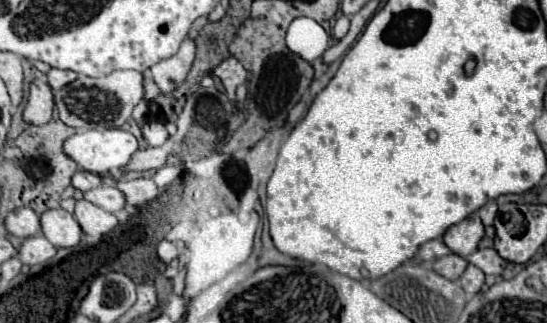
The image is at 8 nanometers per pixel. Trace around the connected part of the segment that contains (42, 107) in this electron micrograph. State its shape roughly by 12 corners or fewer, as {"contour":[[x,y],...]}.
{"contour":[[32,81],[24,121],[46,125],[48,83]]}

